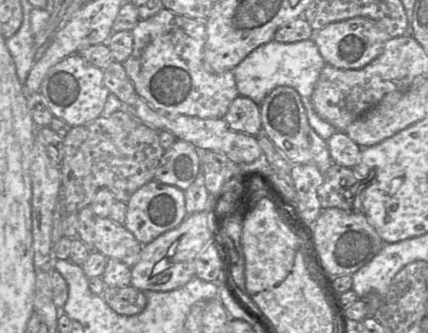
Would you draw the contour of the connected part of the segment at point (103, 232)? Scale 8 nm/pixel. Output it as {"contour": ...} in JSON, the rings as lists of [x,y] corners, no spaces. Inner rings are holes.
{"contour":[[[95,217],[92,251],[98,251],[132,268],[139,260],[142,246],[124,225],[108,217]]]}

